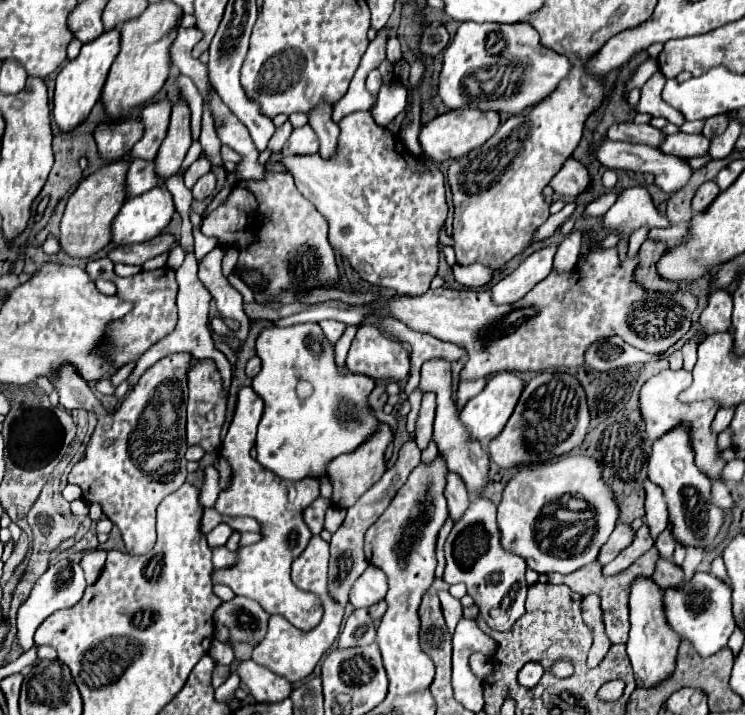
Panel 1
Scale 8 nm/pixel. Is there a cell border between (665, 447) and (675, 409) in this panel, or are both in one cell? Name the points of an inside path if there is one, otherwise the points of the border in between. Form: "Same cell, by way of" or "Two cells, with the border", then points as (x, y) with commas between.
Two cells, with the border (653, 441), (660, 440), (660, 438), (663, 438), (675, 427), (687, 425), (690, 433), (690, 446), (692, 446), (694, 451), (694, 462), (699, 469)

